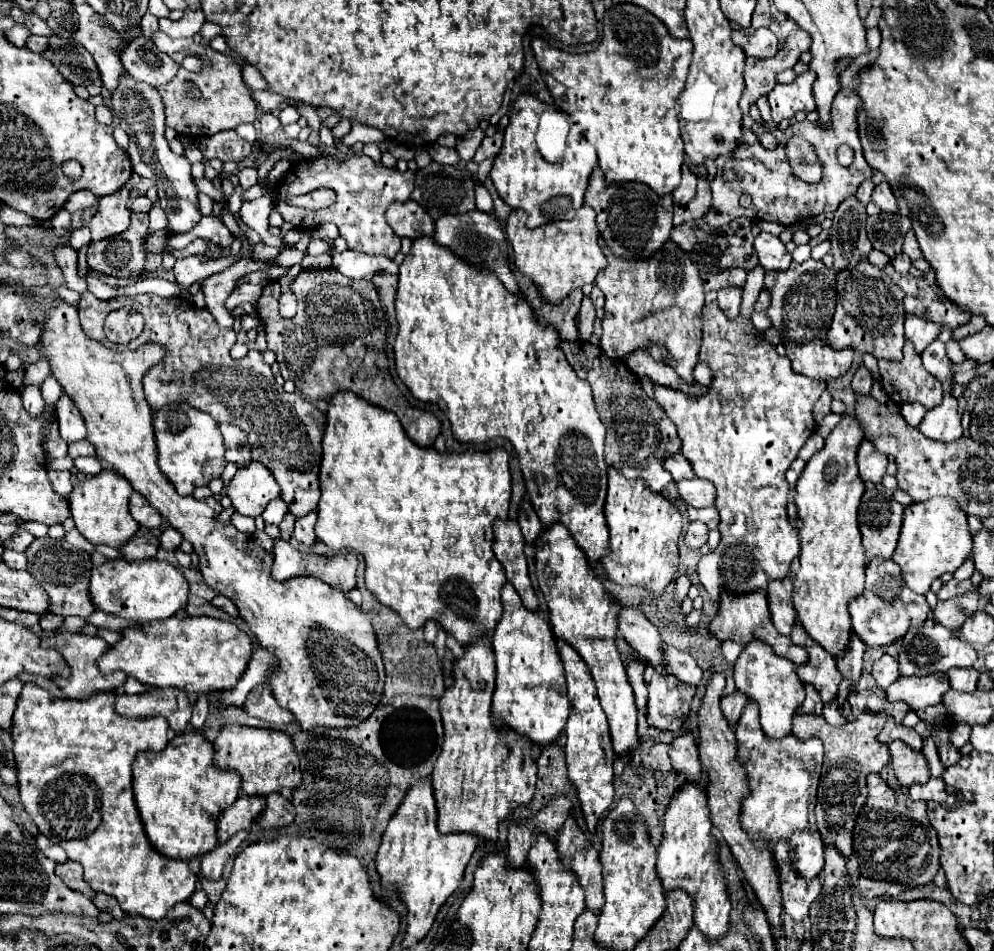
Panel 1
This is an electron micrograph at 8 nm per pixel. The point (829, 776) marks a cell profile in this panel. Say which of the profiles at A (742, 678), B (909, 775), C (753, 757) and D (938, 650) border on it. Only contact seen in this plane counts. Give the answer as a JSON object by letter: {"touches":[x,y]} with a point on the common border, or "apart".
{"A":{"touches":[792,718]},"B":{"touches":[889,754]},"C":{"touches":[818,780]},"D":"apart"}

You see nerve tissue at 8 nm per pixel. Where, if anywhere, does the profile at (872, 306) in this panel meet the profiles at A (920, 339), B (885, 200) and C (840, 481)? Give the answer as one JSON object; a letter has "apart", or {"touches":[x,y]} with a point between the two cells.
{"A":{"touches":[903,327]},"B":"apart","C":"apart"}

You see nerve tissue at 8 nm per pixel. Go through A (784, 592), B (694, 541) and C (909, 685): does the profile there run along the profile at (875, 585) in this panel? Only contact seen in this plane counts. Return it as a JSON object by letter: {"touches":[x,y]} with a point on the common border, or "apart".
{"A":"apart","B":"apart","C":"apart"}

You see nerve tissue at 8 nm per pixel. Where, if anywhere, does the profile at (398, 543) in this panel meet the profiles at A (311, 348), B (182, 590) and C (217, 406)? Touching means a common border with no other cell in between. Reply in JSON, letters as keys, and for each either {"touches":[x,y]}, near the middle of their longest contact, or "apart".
{"A":{"touches":[384,409]},"B":"apart","C":{"touches":[320,462]}}

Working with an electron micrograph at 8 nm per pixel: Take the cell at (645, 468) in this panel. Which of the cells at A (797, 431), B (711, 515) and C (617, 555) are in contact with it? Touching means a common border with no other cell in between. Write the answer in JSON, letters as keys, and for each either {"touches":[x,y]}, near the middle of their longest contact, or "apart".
{"A":{"touches":[670,421]},"B":"apart","C":{"touches":[634,479]}}

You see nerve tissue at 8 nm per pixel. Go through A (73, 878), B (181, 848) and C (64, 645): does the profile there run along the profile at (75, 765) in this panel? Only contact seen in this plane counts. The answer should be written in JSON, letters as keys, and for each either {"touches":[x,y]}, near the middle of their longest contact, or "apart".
{"A":{"touches":[84,875]},"B":{"touches":[139,811]},"C":{"touches":[86,696]}}

